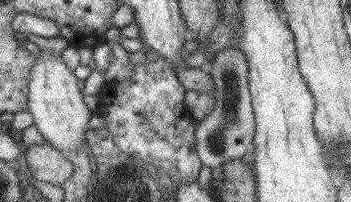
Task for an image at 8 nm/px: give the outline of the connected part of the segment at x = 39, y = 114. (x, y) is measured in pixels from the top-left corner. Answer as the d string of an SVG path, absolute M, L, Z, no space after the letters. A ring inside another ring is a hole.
M41 51L37 54L39 60L32 68L27 85L27 111L31 114L33 126L41 137L54 149L60 151L77 151L84 143L84 133L88 129L88 121L92 110L82 103L82 94L78 87L78 79L66 69L60 55L52 56Z

